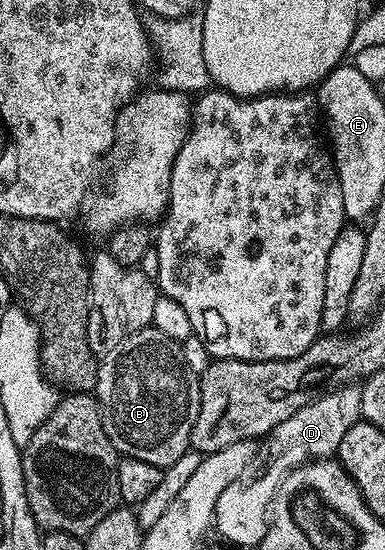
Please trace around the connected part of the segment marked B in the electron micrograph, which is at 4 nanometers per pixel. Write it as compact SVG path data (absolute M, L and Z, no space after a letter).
M154 325L127 336L119 348L100 359L95 397L103 432L118 455L164 468L190 449L191 428L201 403L199 378L189 371L181 342L165 336Z

